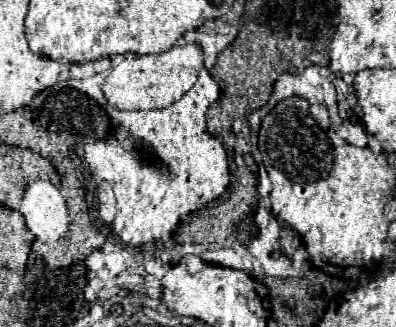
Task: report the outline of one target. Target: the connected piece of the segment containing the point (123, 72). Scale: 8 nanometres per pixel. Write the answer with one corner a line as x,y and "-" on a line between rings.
196,44
172,46
160,54
122,54
110,58
112,66
102,82
102,92
108,106
114,110
152,110
166,108
196,82
198,70
202,70
202,50

